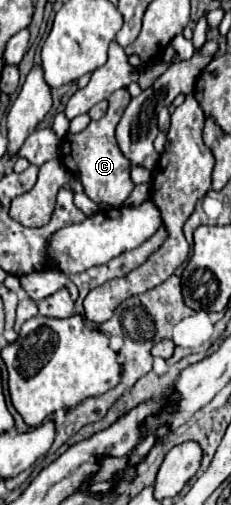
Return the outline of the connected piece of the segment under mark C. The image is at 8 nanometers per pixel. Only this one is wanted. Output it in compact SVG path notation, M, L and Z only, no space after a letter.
M126 87L114 91L108 99L108 111L100 121L90 121L90 125L82 131L82 133L68 133L62 139L62 147L60 147L60 159L66 165L66 169L78 177L84 185L86 195L96 201L96 203L108 203L112 207L118 207L126 201L126 197L132 193L134 183L130 179L130 169L132 169L132 161L120 151L116 137L114 137L114 129L116 123L122 117L122 111L126 109L126 105L130 103L130 93Z

